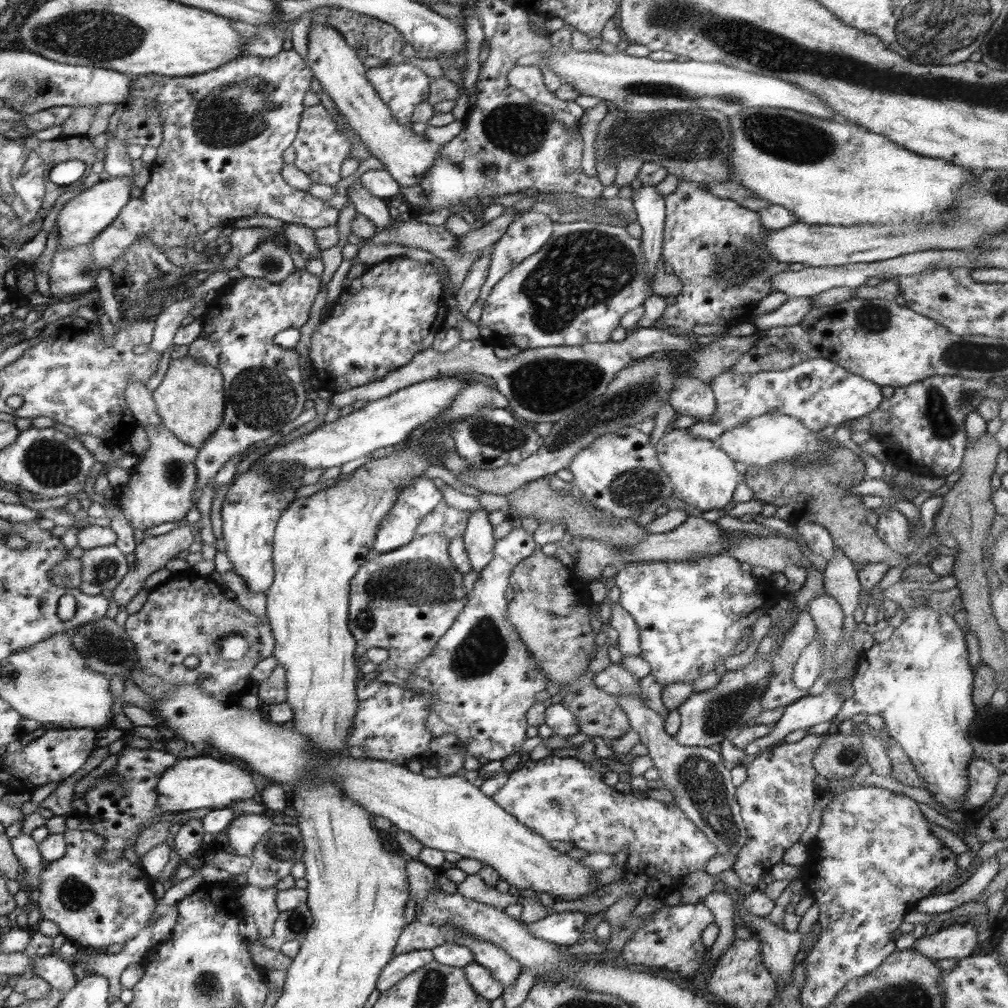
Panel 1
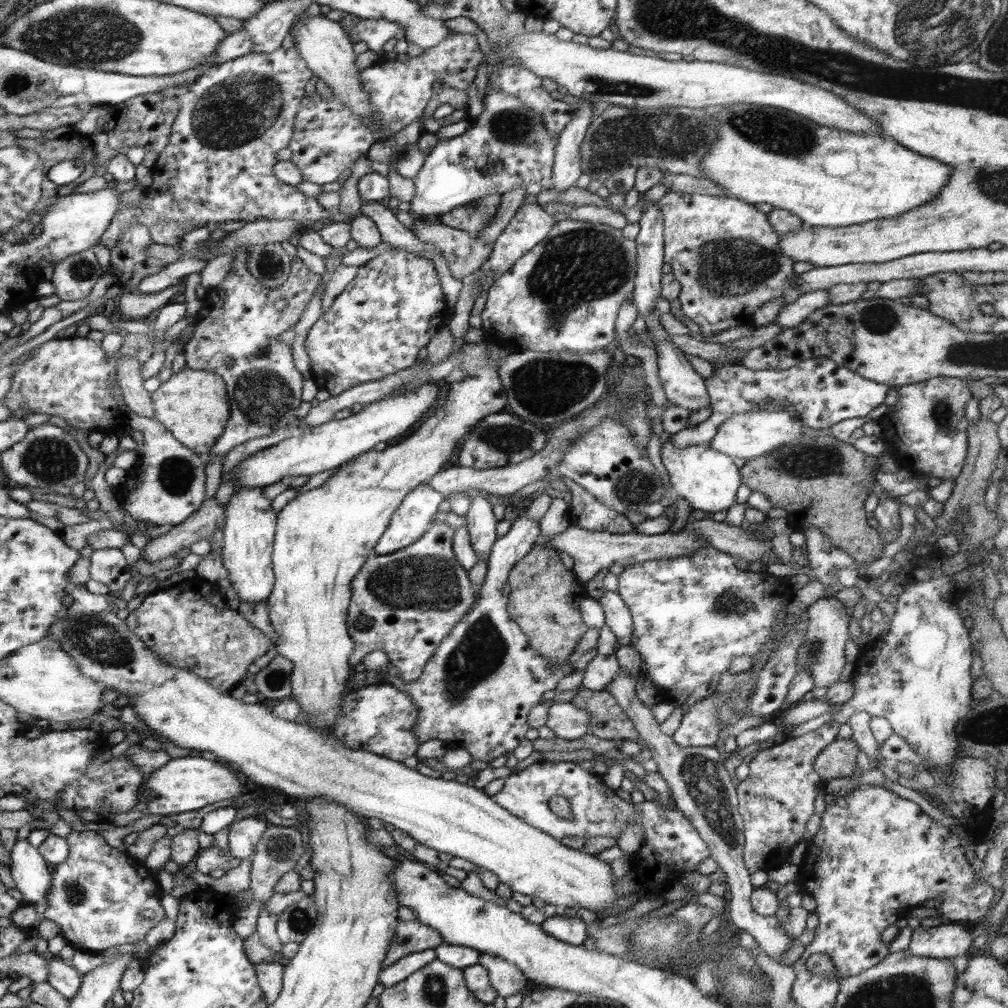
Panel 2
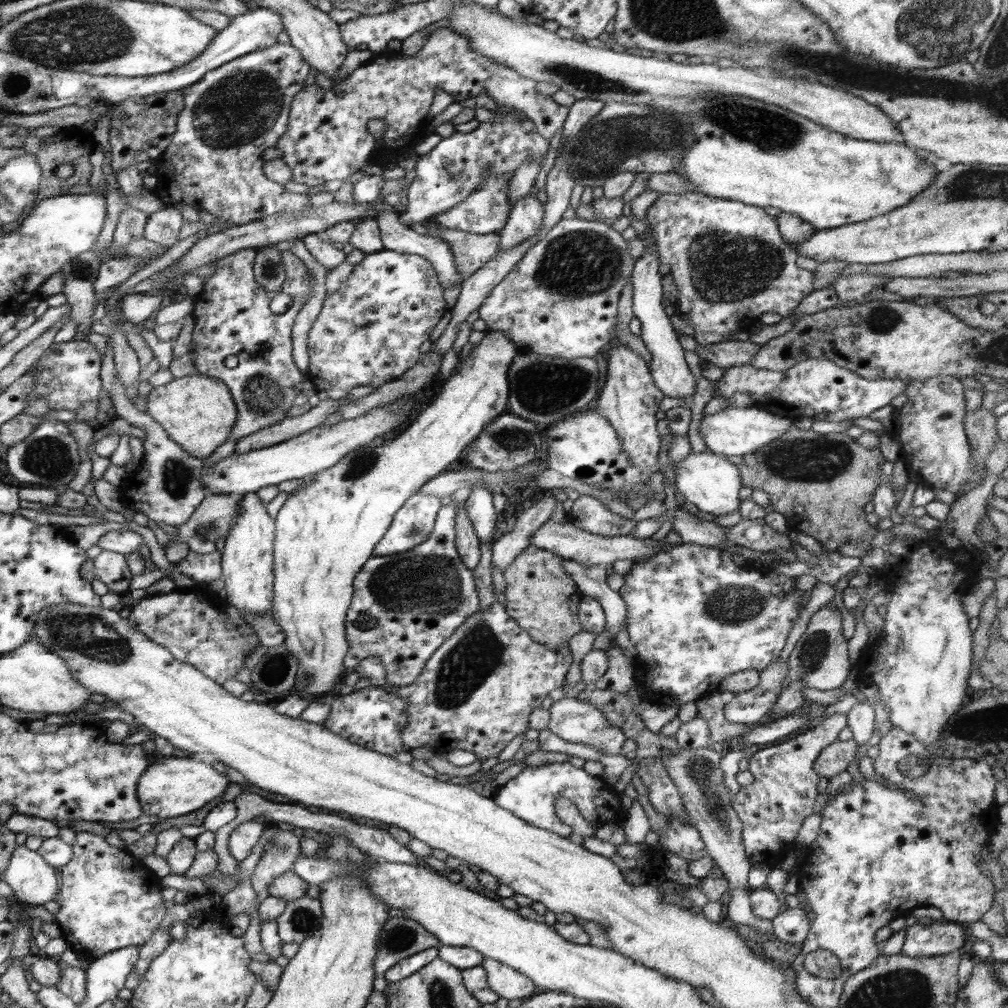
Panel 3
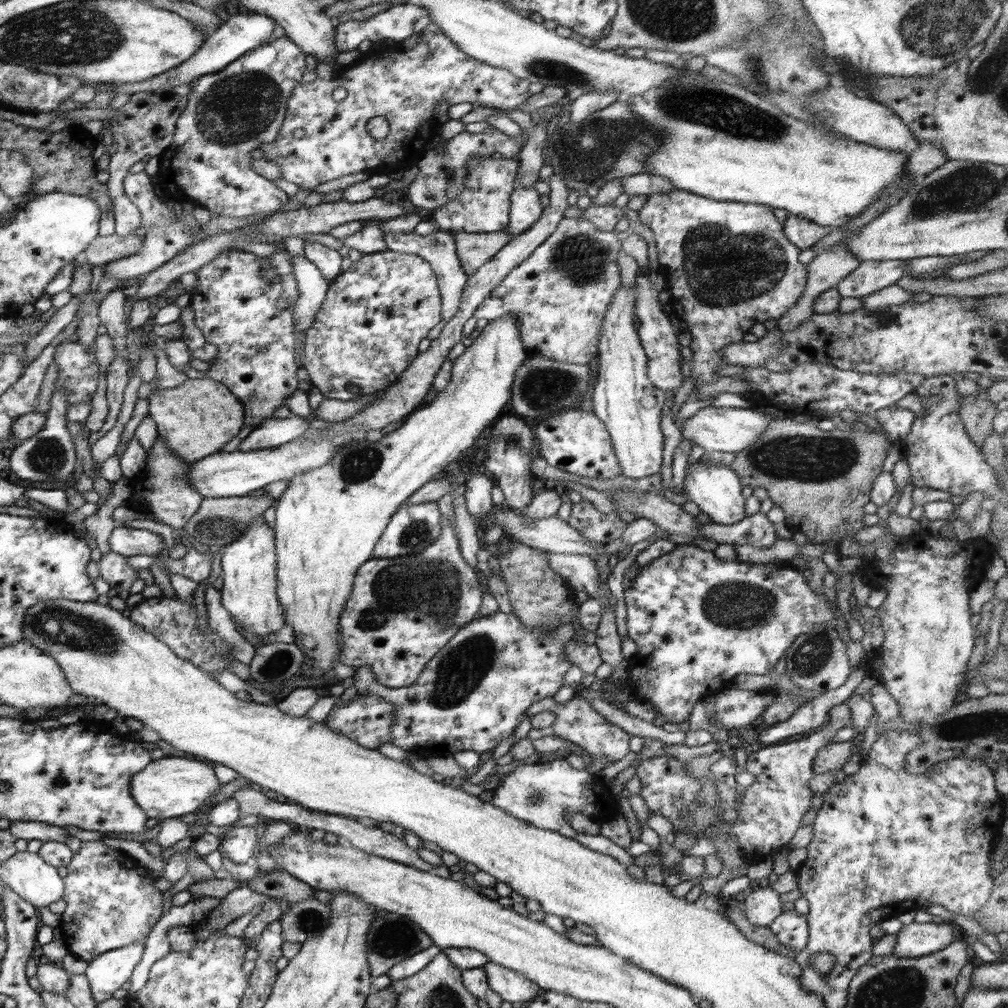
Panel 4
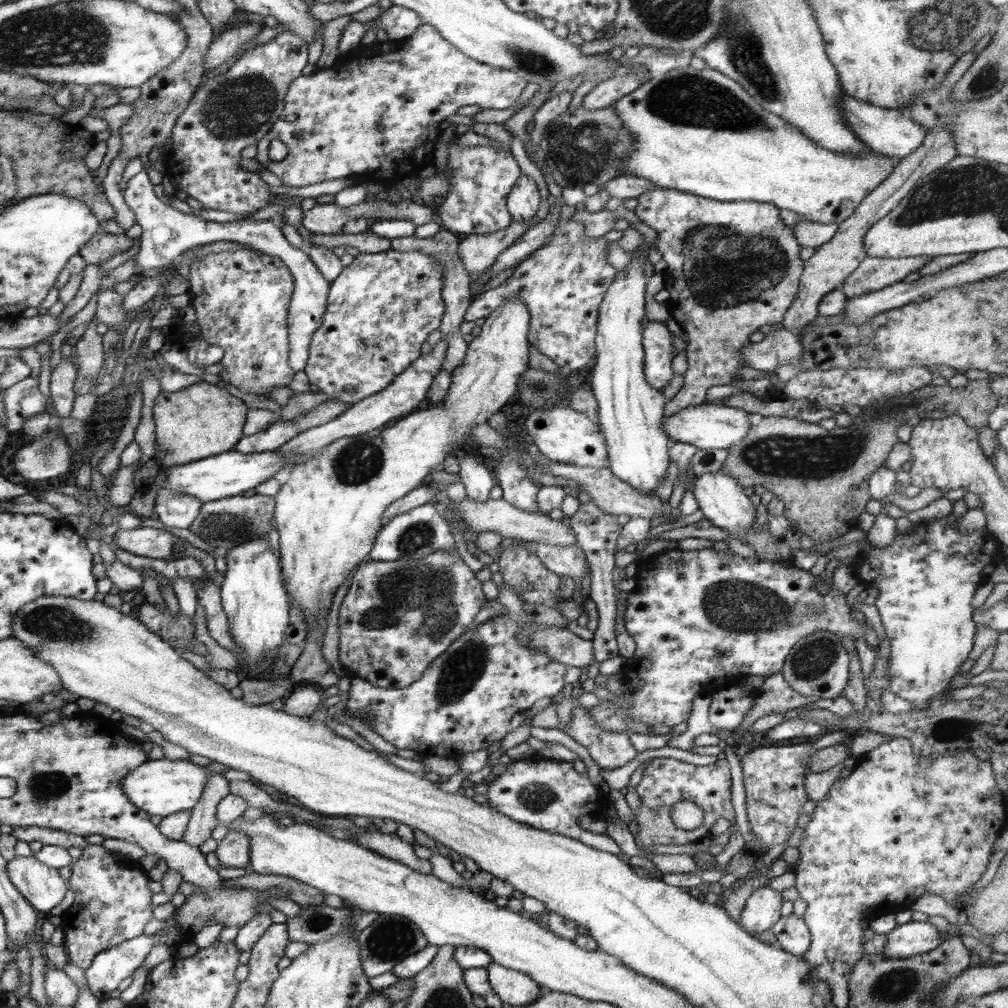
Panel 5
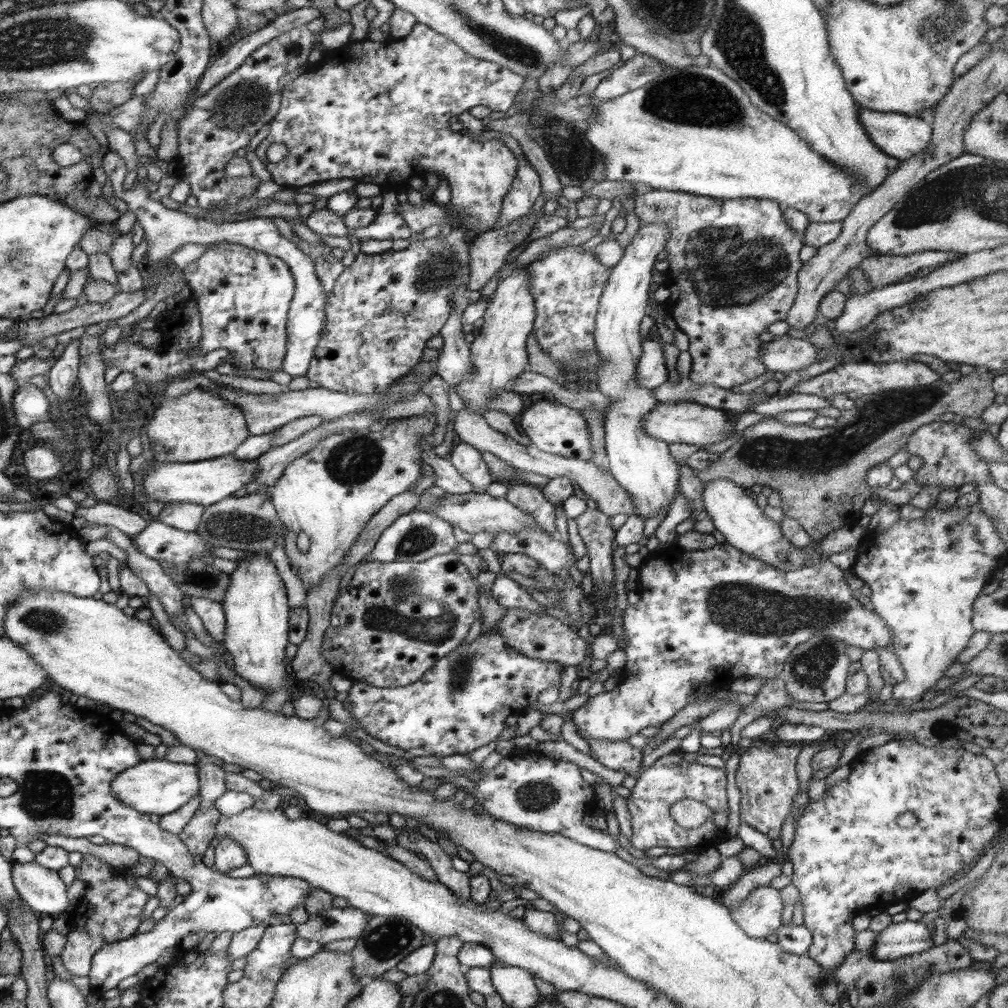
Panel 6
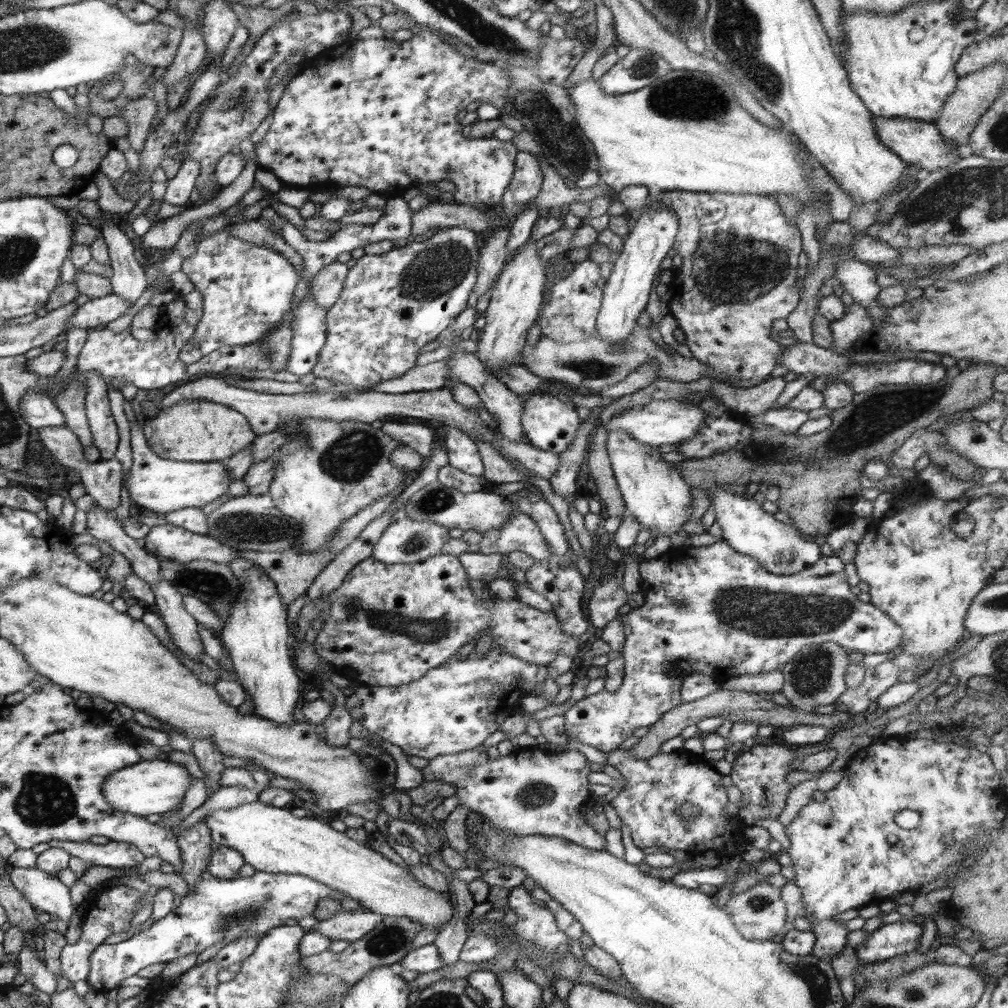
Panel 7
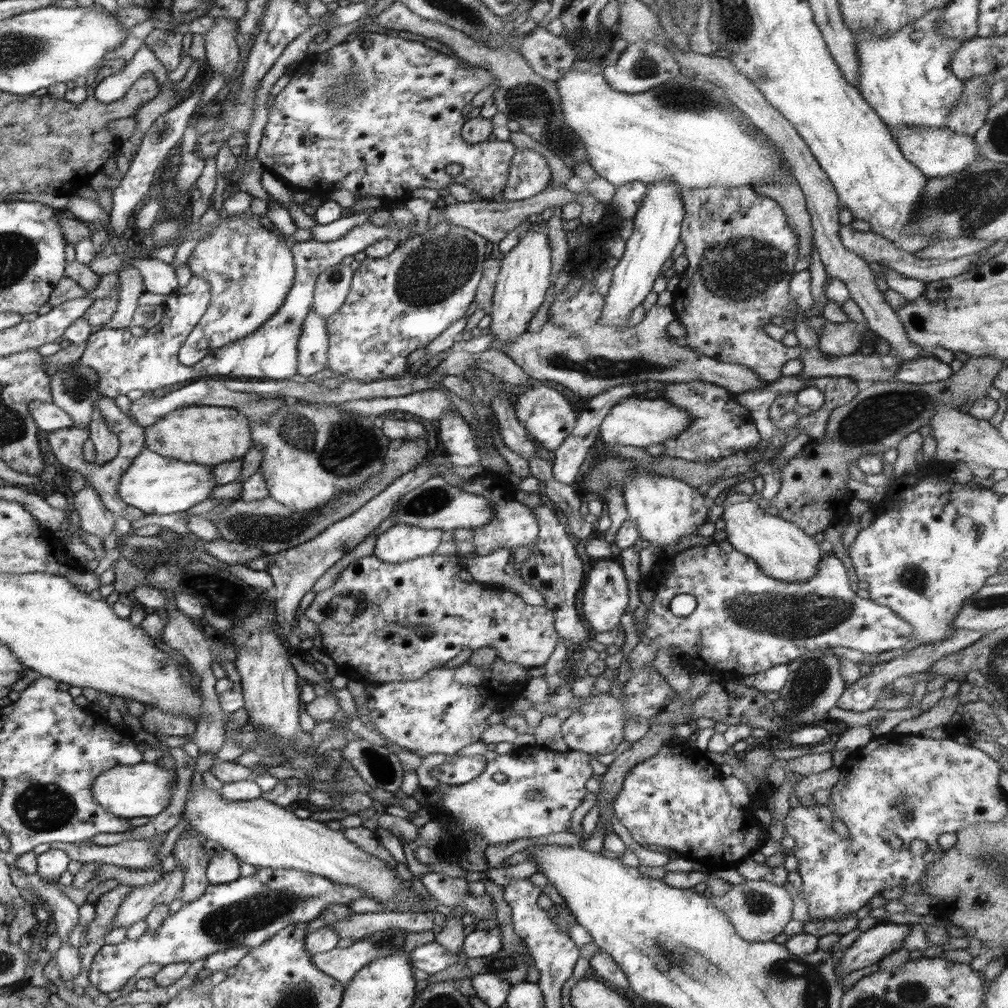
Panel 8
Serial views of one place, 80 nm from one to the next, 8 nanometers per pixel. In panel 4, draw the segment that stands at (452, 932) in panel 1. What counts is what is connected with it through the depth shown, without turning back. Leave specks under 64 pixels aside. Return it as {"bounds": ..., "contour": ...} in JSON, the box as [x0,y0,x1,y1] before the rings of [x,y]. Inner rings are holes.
{"bounds":[484,962,542,1003],"contour":[[[488,962],[484,968],[488,972],[487,981],[490,988],[494,990],[494,992],[497,992],[502,1000],[511,1003],[520,1001],[528,1002],[542,993],[542,989],[535,982],[532,982],[529,978],[526,978],[523,974],[520,974],[515,970],[492,962]]]}

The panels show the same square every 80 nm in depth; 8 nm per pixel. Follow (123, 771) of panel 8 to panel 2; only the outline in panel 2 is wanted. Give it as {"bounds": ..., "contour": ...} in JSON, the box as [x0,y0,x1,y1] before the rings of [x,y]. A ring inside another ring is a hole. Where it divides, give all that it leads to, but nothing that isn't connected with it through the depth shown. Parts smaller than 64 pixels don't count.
{"bounds":[144,755,247,817],"contour":[[[206,755],[172,758],[169,764],[148,776],[144,788],[148,796],[149,814],[162,817],[200,810],[218,800],[240,798],[242,801],[247,797],[244,795],[244,782],[225,764]]]}

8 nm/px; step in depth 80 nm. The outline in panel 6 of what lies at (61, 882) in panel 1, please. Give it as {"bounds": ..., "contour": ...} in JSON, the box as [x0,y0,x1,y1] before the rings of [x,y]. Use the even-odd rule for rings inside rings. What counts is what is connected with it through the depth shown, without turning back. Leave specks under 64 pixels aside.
{"bounds":[60,856,149,976],"contour":[[[83,856],[82,862],[75,867],[75,873],[78,880],[84,880],[87,888],[78,899],[78,905],[70,914],[68,926],[70,932],[67,934],[67,941],[64,950],[60,954],[62,964],[68,972],[76,976],[88,976],[91,969],[91,962],[95,952],[98,952],[103,946],[112,944],[113,942],[130,938],[136,934],[138,927],[142,921],[142,913],[149,895],[142,891],[135,884],[135,876],[126,873],[126,869],[116,869],[110,865],[104,864],[102,860],[98,860],[96,856]]]}

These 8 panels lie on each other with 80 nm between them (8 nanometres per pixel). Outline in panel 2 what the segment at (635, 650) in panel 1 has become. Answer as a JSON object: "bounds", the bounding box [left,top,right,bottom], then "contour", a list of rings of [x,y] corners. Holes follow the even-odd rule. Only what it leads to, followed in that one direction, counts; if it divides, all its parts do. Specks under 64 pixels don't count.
{"bounds":[600,590,633,646],"contour":[[[608,590],[600,598],[600,602],[605,612],[605,624],[617,636],[621,646],[631,645],[633,639],[633,618],[631,612],[619,595],[618,591]]]}

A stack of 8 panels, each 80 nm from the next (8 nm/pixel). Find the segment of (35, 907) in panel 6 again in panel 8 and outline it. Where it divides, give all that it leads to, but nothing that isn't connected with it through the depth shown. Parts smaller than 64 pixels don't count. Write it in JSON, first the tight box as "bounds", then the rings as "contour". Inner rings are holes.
{"bounds":[10,867,79,945],"contour":[[[12,867],[10,879],[18,888],[28,888],[35,892],[38,898],[37,906],[42,905],[53,915],[56,933],[63,945],[71,945],[68,936],[79,923],[79,907],[72,902],[72,894],[65,893],[62,885],[47,881],[40,874],[28,874],[20,868]]]}

